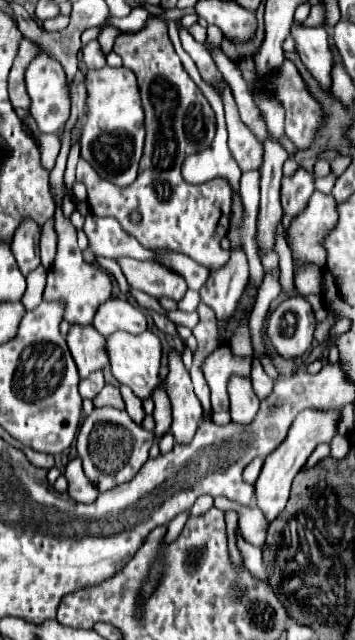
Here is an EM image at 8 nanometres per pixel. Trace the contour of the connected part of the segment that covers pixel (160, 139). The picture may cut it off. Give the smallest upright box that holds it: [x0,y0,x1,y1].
[76,16,229,270]

